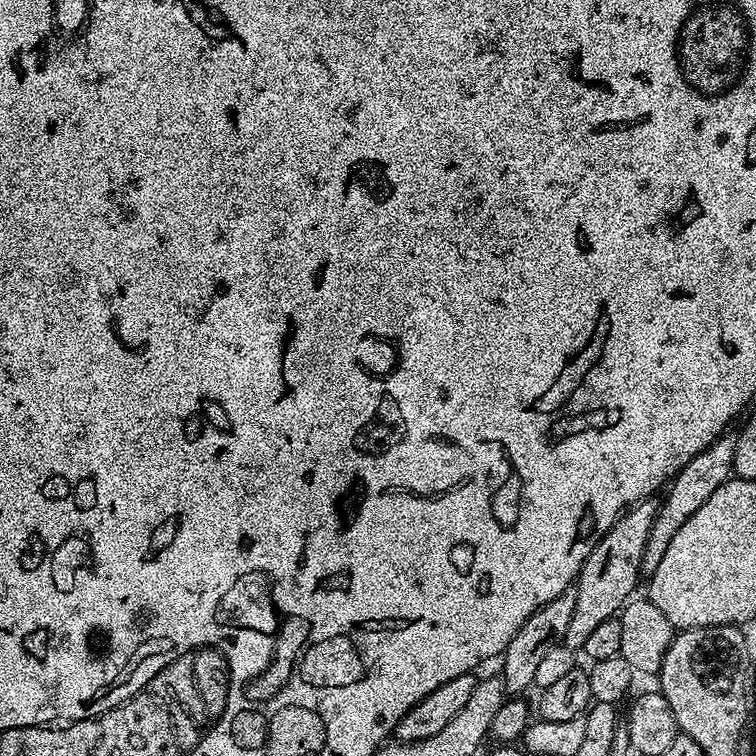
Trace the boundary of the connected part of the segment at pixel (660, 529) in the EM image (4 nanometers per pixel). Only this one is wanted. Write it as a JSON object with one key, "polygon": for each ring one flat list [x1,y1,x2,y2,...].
{"polygon":[[722,435,706,450,702,450,702,454,690,458,690,462,686,462,686,466,682,466,679,472,672,477,663,493,664,501,662,499,659,501,656,517,650,526,650,534,646,538,646,550,642,554,640,563,641,577,651,578,658,562,662,562,667,548,670,547,670,538,674,538,674,534,678,534,678,530,682,530,682,522,686,522,690,518,690,514,694,514,694,510,701,508,706,503,706,498,710,498,710,494,714,494,714,490,718,490,718,486,722,486,730,479,734,472,732,463,735,453,736,436]]}

